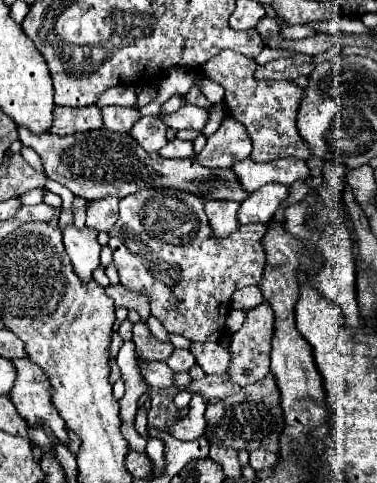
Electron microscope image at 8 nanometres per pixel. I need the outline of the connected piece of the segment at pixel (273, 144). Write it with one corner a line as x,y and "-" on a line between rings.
223,49
223,53
211,57
211,61
203,63
203,73
217,81
225,89
225,105
229,107
229,113
241,121
247,127
247,133
253,141
251,159
257,163
267,163
283,157
299,157
309,159
313,155
311,147
297,129
297,113
303,101
305,89
301,89
295,81
259,81
255,75
255,63
253,57
243,57
241,53

